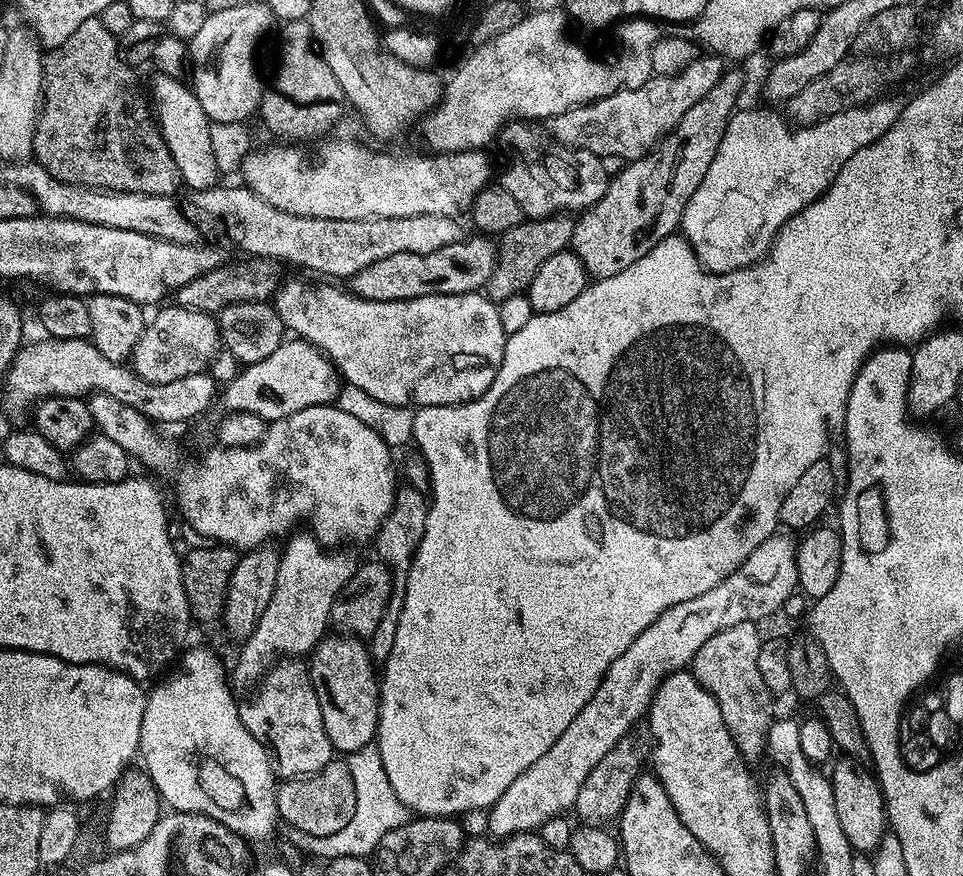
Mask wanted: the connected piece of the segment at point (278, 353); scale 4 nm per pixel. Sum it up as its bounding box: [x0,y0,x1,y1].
[222,338,340,422]

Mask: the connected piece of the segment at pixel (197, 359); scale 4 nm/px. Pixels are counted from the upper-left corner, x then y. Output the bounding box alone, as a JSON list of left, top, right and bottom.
[130,306,221,384]

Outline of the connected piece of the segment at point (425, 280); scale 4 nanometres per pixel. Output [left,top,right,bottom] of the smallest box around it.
[347,235,498,302]

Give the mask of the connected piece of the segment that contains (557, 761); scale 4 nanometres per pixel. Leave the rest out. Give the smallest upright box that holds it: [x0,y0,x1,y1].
[487,534,798,838]

